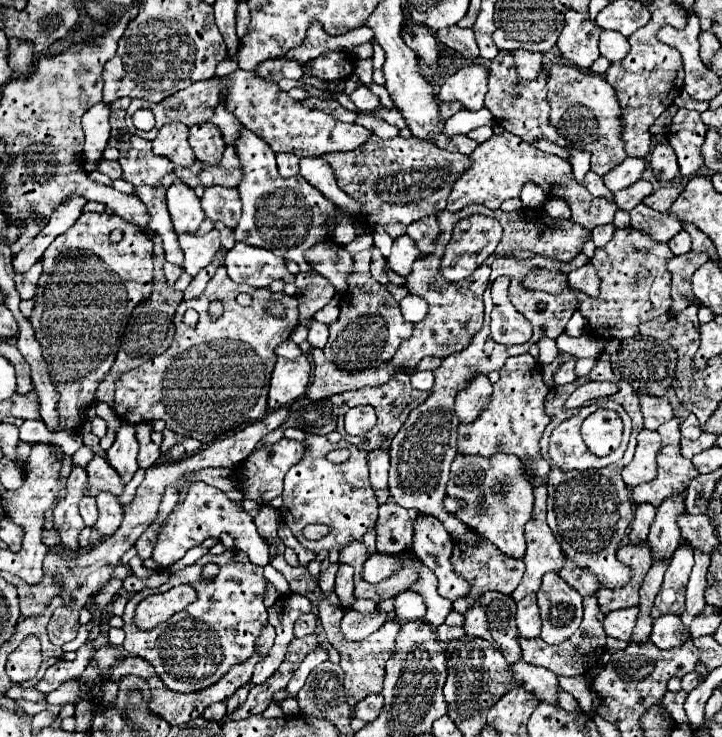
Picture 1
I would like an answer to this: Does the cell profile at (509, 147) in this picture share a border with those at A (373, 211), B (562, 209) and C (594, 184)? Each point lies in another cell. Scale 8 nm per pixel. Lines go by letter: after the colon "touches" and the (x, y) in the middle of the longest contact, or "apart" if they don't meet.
A: touches (456, 181)
B: touches (567, 203)
C: touches (595, 195)

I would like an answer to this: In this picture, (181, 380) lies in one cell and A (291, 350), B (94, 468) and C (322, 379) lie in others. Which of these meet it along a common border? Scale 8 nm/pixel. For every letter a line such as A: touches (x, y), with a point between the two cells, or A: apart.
A: touches (278, 345)
B: apart
C: apart

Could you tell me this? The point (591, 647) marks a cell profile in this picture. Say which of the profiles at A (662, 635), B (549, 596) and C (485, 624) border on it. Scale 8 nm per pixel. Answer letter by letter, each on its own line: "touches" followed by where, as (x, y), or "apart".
A: apart
B: touches (572, 634)
C: touches (519, 646)

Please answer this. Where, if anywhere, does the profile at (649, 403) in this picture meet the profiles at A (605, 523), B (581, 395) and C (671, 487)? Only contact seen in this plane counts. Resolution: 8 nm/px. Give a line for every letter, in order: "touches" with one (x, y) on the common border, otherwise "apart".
A: touches (639, 404)
B: apart
C: touches (664, 421)

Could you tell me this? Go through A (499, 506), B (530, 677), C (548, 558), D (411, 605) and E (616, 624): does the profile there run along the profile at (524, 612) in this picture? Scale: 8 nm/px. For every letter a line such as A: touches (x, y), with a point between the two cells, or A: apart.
A: apart
B: apart
C: touches (526, 596)
D: apart
E: apart

